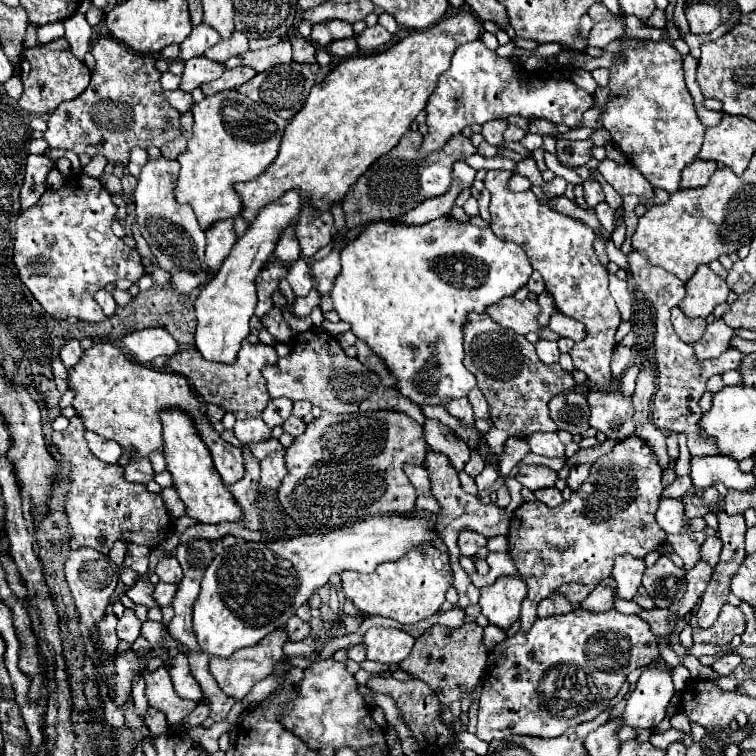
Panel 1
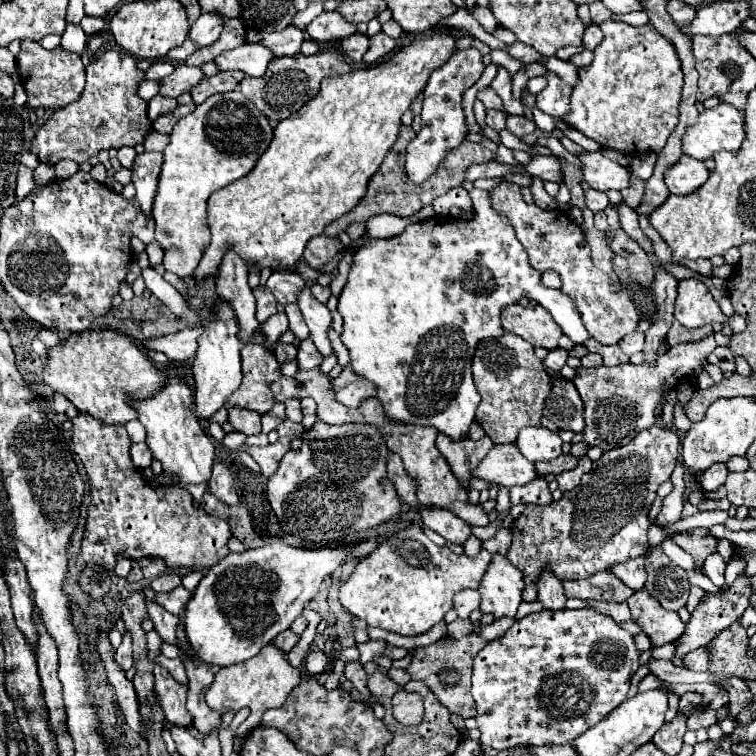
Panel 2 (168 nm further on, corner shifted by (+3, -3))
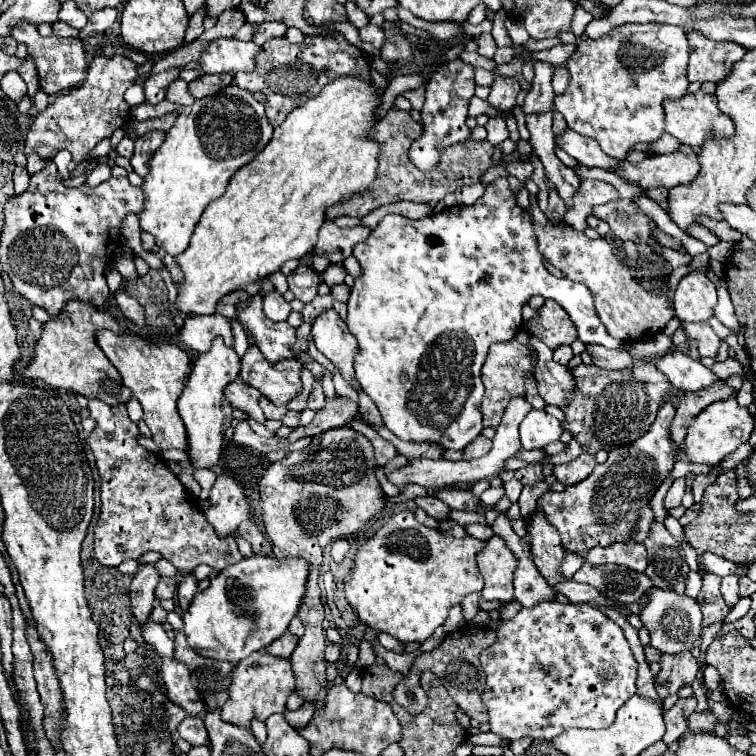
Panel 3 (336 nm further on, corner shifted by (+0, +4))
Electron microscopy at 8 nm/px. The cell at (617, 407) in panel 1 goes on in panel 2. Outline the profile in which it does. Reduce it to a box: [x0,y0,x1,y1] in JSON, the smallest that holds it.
[573,335,717,451]

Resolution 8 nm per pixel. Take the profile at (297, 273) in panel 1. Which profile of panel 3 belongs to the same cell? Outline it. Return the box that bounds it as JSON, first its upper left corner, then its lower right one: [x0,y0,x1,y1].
[312,310,358,382]

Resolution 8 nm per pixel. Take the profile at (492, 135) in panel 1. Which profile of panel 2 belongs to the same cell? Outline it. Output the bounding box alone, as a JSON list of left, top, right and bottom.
[485,109,507,131]

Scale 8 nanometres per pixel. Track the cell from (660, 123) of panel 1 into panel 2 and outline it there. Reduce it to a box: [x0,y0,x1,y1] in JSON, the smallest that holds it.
[563,21,683,153]

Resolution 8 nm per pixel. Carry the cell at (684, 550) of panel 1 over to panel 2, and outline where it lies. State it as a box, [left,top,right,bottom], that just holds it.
[671,529,719,565]

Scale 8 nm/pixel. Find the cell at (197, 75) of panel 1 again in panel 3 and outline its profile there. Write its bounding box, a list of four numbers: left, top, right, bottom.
[144,68,182,104]

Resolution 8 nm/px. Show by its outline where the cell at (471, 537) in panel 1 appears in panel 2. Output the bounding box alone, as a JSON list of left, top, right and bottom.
[421,507,471,543]

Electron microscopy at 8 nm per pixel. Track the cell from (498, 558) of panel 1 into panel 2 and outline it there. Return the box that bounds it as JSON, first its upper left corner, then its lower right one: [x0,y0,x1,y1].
[339,523,491,635]

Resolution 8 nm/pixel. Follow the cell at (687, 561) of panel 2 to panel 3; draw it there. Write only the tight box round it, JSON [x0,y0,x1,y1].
[698,552,736,576]

